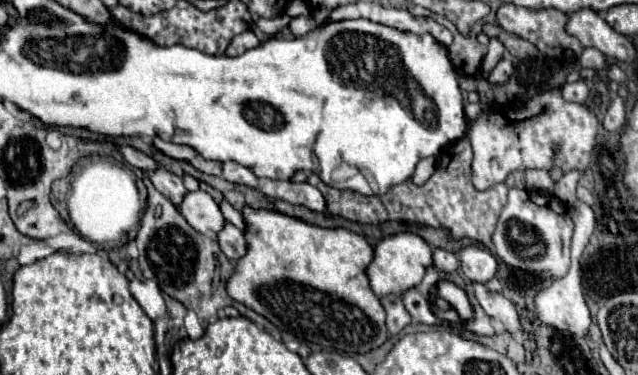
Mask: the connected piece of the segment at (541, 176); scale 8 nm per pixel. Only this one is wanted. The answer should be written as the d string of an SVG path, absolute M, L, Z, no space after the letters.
M526 169L524 179L526 179L526 187L530 191L538 191L538 193L552 193L554 191L554 181L550 179L548 171Z

